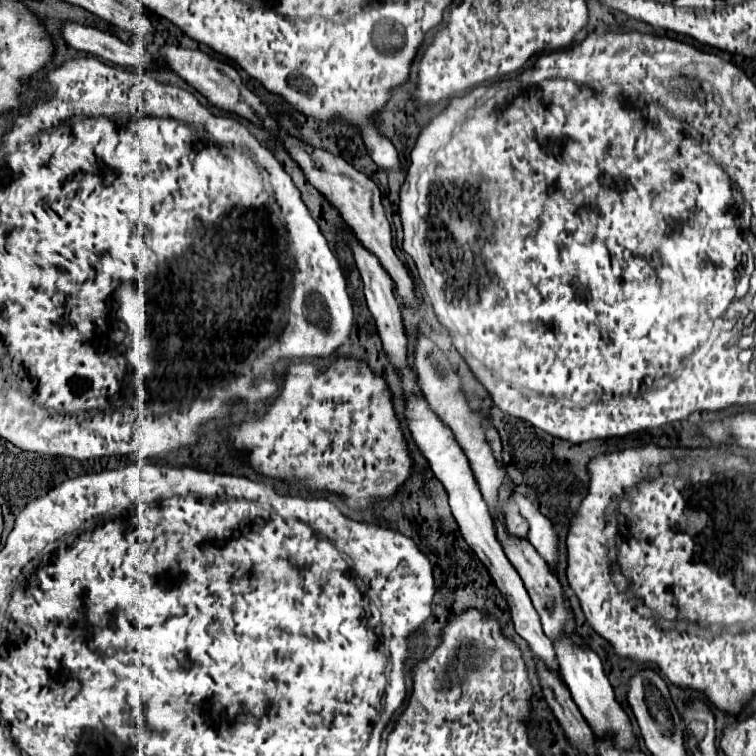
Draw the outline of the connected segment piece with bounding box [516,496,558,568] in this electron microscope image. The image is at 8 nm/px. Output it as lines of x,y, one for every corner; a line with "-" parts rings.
524,496
516,498
522,516
528,520
530,530
528,530
528,542
538,550
538,554
550,564
550,568
554,568
556,564
556,548
558,548
558,536
552,528
552,522
542,516
538,512
538,508
534,508
534,504
530,500
526,500

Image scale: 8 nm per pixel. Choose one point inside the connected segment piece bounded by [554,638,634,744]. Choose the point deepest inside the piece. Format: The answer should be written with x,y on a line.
582,671

